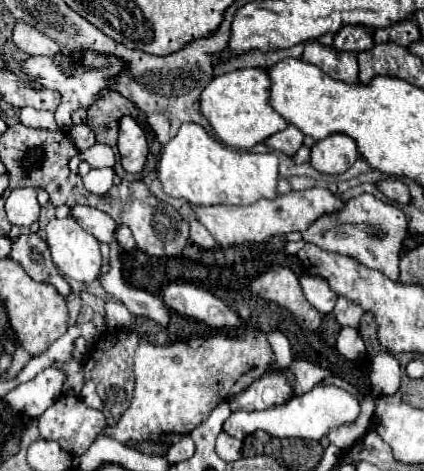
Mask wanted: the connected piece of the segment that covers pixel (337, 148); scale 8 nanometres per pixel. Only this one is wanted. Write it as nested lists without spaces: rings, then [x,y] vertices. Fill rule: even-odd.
[[[331,134],[311,148],[311,166],[323,174],[343,174],[357,158],[355,140],[347,134]]]

